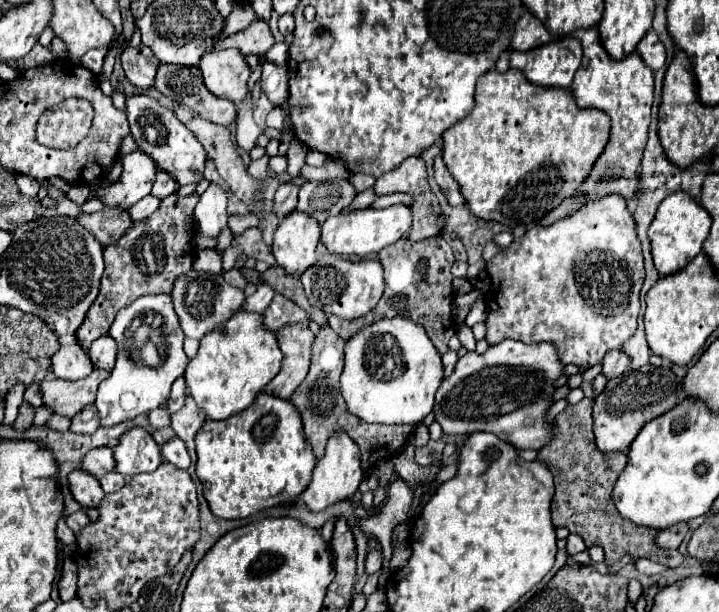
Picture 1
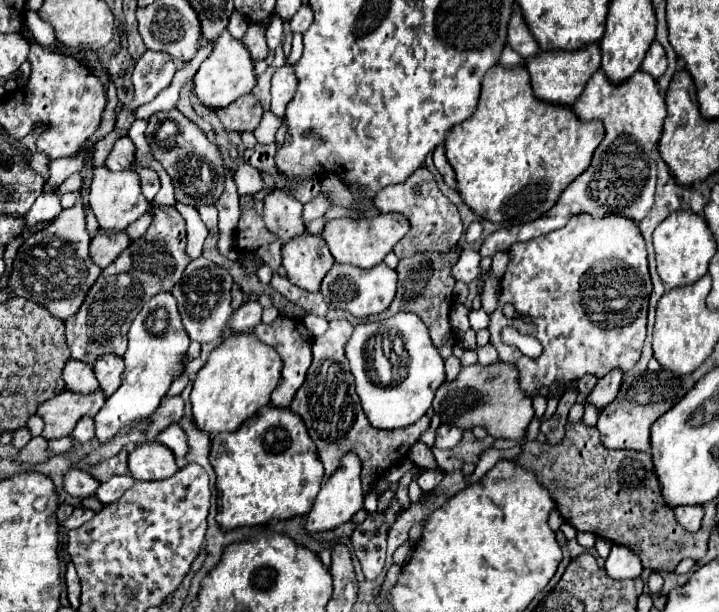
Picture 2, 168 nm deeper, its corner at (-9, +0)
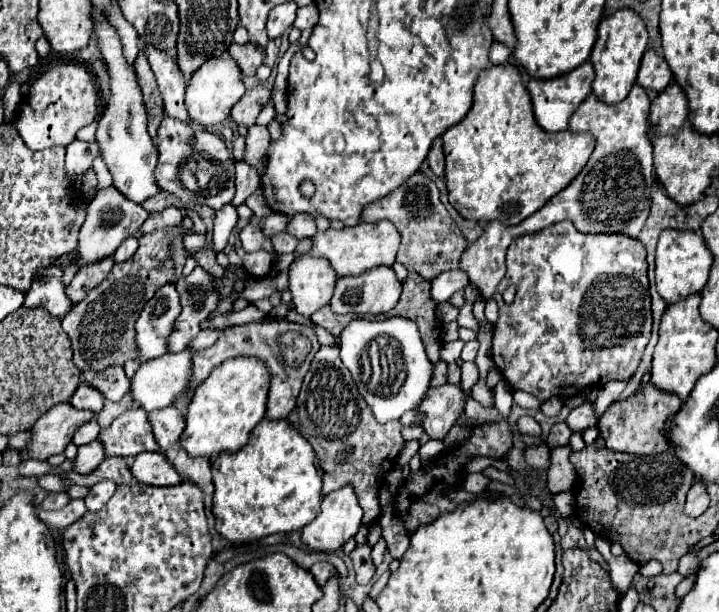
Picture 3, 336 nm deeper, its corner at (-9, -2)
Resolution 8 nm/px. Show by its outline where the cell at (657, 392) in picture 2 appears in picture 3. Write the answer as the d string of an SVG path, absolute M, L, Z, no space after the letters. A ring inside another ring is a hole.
M652 382L642 384L642 390L632 394L626 400L618 400L608 406L598 422L598 430L606 442L608 450L630 452L630 454L660 454L670 448L666 440L666 420L676 414L682 406L682 400L666 390L656 388Z

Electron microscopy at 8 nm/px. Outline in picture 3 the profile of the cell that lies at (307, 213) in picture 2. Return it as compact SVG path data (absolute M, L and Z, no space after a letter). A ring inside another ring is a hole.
M272 212L272 214L262 222L262 228L264 228L264 234L266 234L266 236L270 236L270 234L274 234L274 232L286 230L286 226L288 226L288 216L284 216L284 214L280 214L280 212Z

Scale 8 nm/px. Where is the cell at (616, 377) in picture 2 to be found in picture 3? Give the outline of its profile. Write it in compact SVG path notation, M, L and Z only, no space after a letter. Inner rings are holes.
M582 402L566 418L566 424L570 426L572 432L584 432L586 428L596 426L596 422L598 422L598 418L596 418L596 410L594 410L592 402Z

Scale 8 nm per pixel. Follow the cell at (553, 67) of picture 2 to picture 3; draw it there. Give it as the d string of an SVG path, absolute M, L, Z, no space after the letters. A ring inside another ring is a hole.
M586 60L584 64L580 64L578 68L542 80L542 78L534 78L528 84L528 92L532 96L532 104L534 104L534 116L538 120L538 124L548 130L548 132L558 132L558 130L566 130L568 128L568 120L574 114L574 110L580 106L580 102L592 92L592 82L594 82L594 66L590 60Z

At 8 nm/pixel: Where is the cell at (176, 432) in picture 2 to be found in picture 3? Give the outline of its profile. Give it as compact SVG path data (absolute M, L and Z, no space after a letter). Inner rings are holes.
M168 406L164 410L154 410L150 414L150 418L152 418L154 438L160 444L162 452L166 452L174 444L178 444L186 422L184 422L184 418L178 414L178 410L174 406Z

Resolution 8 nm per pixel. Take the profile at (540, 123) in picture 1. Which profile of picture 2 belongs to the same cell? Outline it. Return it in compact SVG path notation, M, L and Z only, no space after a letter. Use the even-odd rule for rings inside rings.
M494 66L482 78L482 94L476 112L446 134L446 156L456 172L458 192L464 204L478 216L504 226L524 224L546 214L562 190L578 178L592 160L596 146L604 138L600 120L580 122L568 106L556 106L538 100L532 94L530 76L524 66Z

